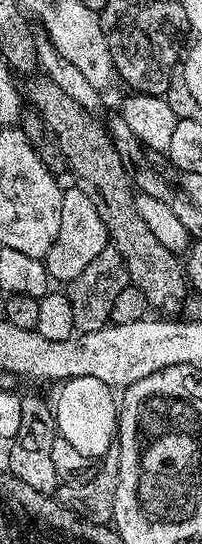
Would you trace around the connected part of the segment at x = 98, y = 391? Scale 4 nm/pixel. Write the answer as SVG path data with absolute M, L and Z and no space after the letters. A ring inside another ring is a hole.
M79 376L68 379L58 390L61 390L57 394L57 402L55 398L58 435L66 438L78 452L83 452L83 456L98 460L104 458L117 436L119 402L114 387L103 384L103 380L95 380L95 376Z

